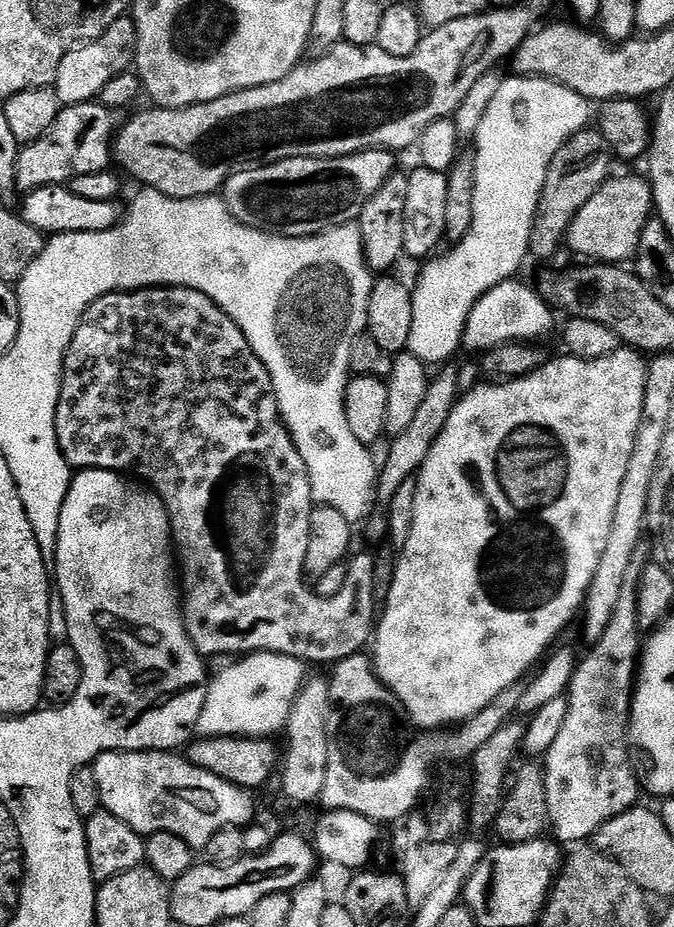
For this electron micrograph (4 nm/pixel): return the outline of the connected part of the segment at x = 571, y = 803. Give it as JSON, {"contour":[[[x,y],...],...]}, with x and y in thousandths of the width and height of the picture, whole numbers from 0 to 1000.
{"contour":[[[933,628],[923,632],[923,642],[917,644],[917,654],[911,654],[911,667],[905,667],[899,684],[893,684],[893,688],[887,688],[887,693],[871,701],[874,703],[855,717],[840,748],[843,765],[840,777],[834,779],[834,787],[828,787],[822,805],[816,805],[813,812],[804,817],[813,871],[812,892],[832,912],[849,910],[843,913],[871,907],[866,906],[871,902],[872,905],[883,903],[884,896],[899,887],[905,887],[905,882],[933,876],[945,866],[944,837],[938,834],[936,822],[932,821],[941,730],[947,725],[953,702],[953,679],[947,675],[942,629]]]}

